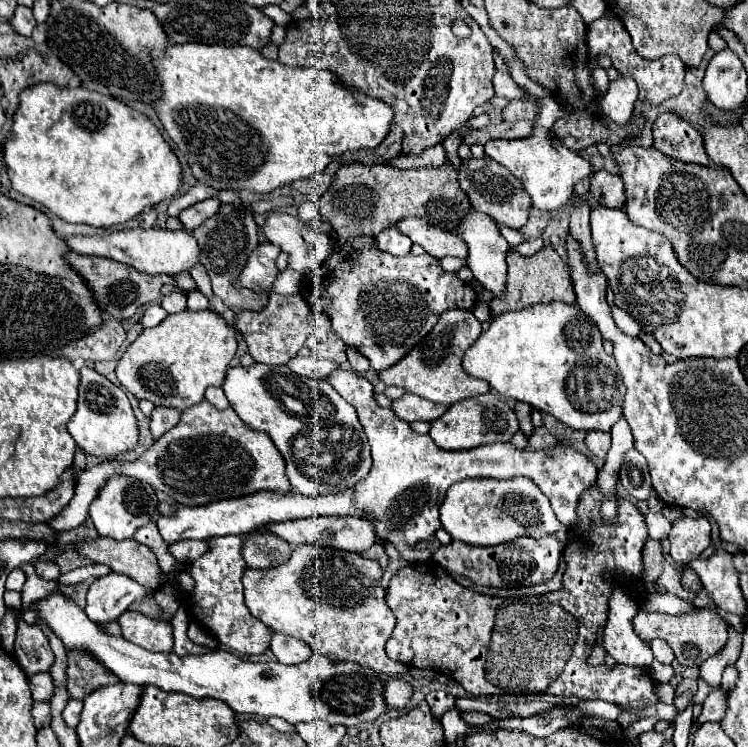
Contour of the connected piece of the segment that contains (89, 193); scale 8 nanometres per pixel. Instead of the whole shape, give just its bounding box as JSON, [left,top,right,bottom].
[4,83,182,227]

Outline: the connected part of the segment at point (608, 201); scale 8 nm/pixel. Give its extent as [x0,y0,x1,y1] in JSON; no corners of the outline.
[590,171,626,209]

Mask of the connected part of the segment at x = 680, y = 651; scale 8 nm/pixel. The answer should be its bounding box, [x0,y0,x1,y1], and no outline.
[634,609,728,667]

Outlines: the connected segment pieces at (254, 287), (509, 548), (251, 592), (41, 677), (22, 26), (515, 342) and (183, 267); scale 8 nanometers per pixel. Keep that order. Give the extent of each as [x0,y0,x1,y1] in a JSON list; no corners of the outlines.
[[234,243,280,293],[432,537,562,587],[242,545,408,675],[30,673,54,701],[10,5,36,37],[464,301,626,431],[66,229,200,275]]

